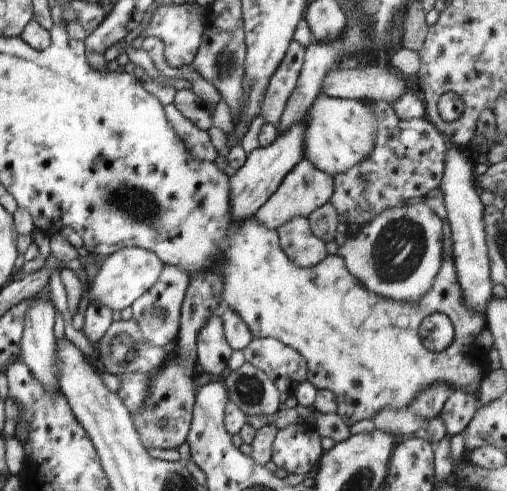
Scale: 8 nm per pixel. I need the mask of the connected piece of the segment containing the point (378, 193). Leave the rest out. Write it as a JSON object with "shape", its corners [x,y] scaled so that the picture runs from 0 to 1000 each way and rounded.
{"shape":[[[728,208],[742,242],[740,287],[724,324],[680,352],[659,356],[659,393],[653,418],[661,422],[669,454],[724,458],[742,438],[775,420],[795,420],[811,401],[836,401],[850,385],[866,381],[876,350],[882,283],[850,251],[844,238],[791,242],[767,208]]]}

